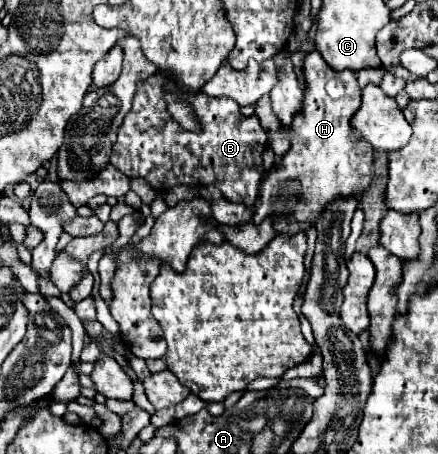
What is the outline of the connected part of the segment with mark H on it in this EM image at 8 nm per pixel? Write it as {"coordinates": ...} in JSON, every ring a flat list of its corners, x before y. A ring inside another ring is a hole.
{"coordinates":[[310,52,302,62,302,76,306,80,304,90,304,102,302,108,294,114,292,120,292,148,282,158,282,164,278,164,272,172,266,174,260,196,254,212,254,222,272,216,274,226,278,232,296,232,306,230,308,224,316,224,316,218,320,216,320,210,332,200,336,200,340,194,362,194,374,176,374,164,372,164,372,146,360,138,350,126,350,120,354,112,360,108,360,86,356,80,356,74,352,70,336,72,332,70,324,58,320,58,320,52]]}

